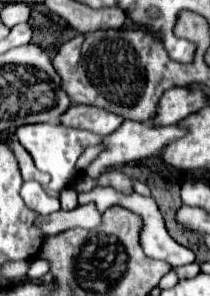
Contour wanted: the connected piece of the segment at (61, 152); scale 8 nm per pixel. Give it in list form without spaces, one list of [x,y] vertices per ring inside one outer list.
[[[28,124],[28,126],[20,126],[16,130],[16,136],[20,140],[20,144],[30,152],[30,156],[36,162],[36,168],[50,174],[50,184],[48,184],[48,192],[52,194],[60,194],[64,188],[68,188],[74,180],[76,180],[76,160],[82,156],[82,152],[88,146],[100,144],[104,138],[100,134],[88,132],[88,130],[78,130],[78,128],[70,128],[64,124]]]

